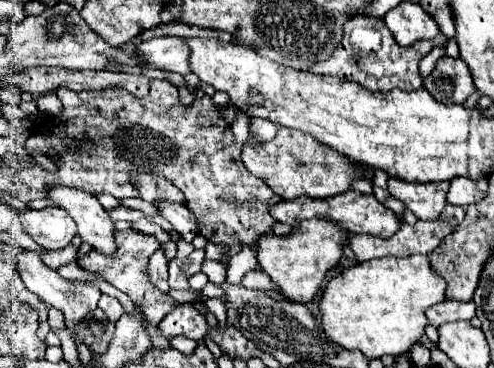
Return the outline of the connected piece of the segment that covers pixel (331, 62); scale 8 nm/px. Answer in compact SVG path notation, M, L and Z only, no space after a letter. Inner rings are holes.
M351 17L347 25L343 27L343 37L339 41L339 47L325 59L309 67L309 73L315 75L335 75L339 79L355 81L371 91L391 91L395 87L399 89L421 89L423 77L419 75L419 61L437 46L446 46L447 38L439 33L433 40L421 40L415 45L401 47L393 39L391 31L383 25L381 19L375 17Z

